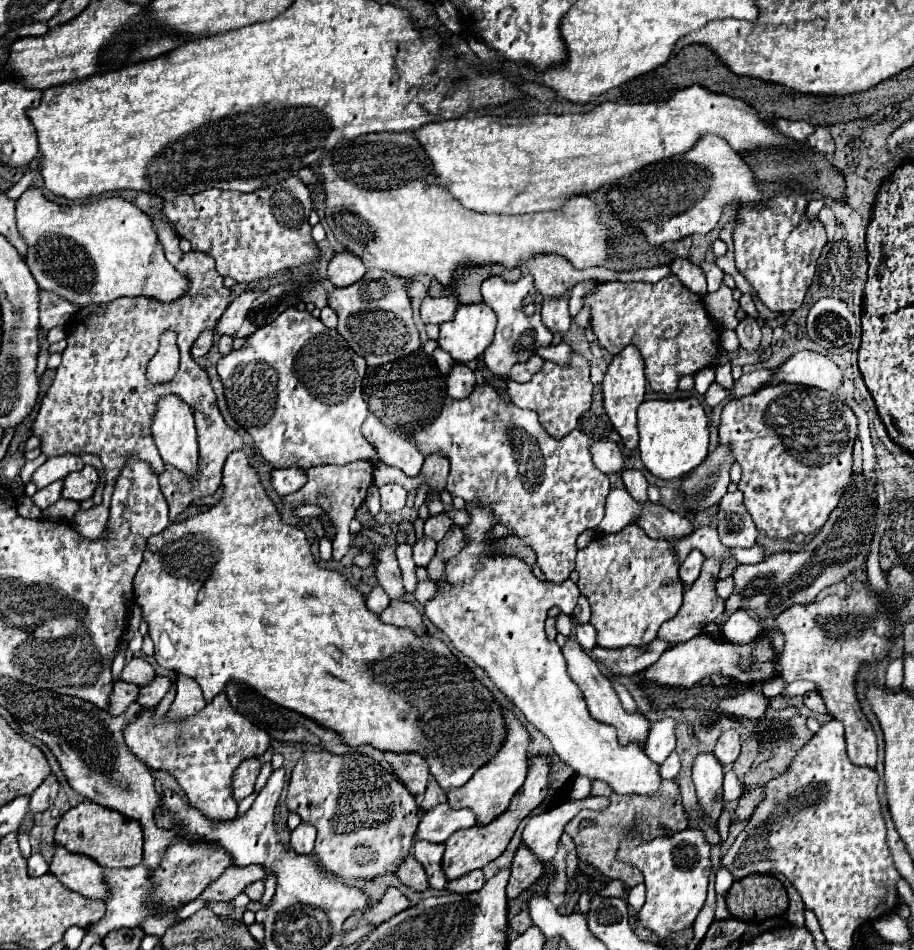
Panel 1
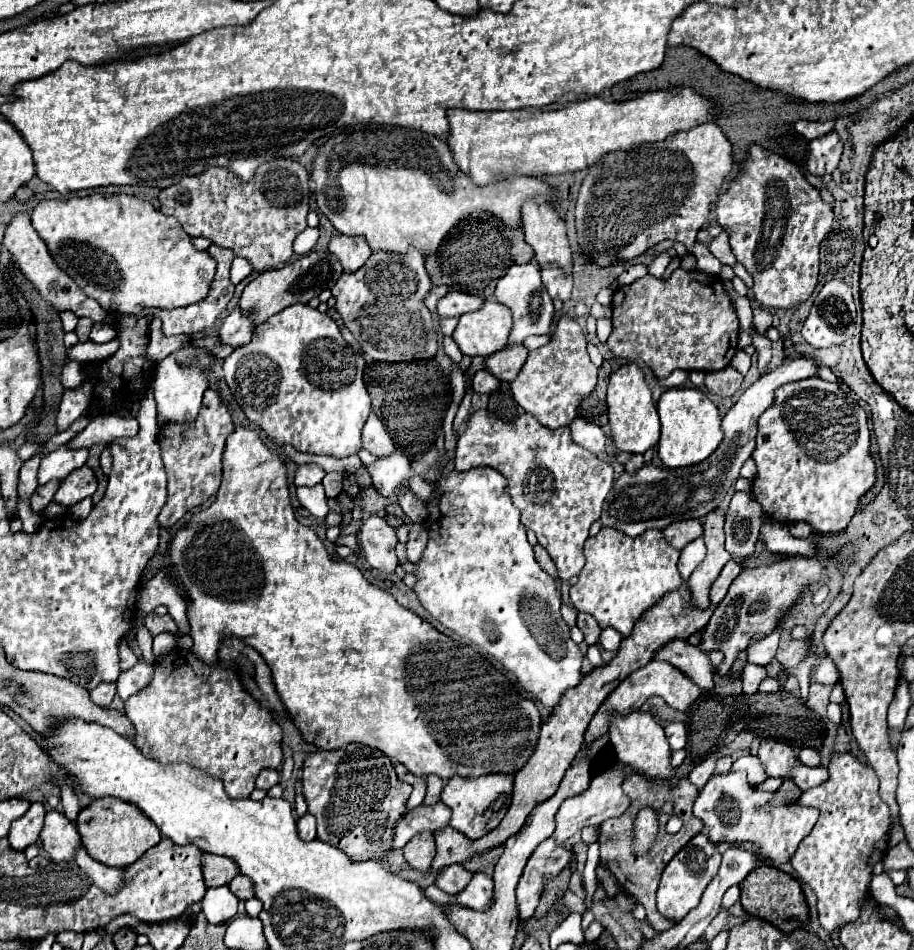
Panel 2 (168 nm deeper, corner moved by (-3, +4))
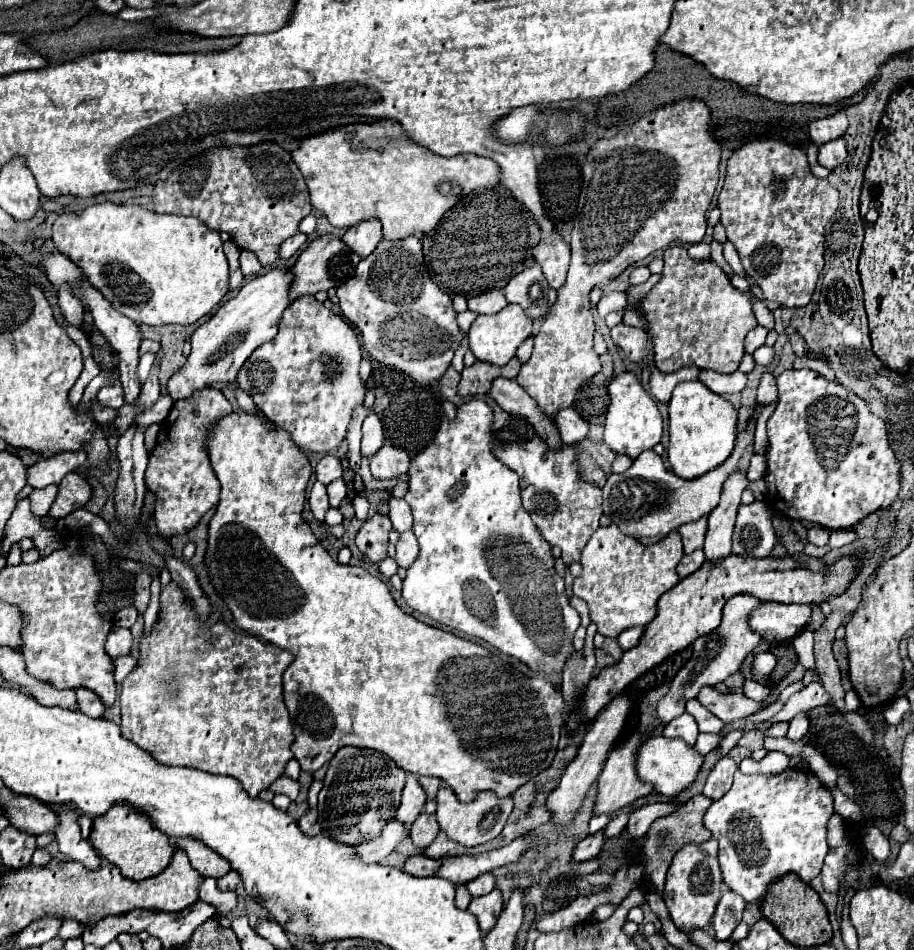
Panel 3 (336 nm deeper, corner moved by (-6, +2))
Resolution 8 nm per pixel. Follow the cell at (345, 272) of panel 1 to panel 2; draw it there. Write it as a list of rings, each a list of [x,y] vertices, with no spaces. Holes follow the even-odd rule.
[[[333,236],[329,252],[337,254],[345,272],[355,272],[371,256],[371,248],[363,236]]]

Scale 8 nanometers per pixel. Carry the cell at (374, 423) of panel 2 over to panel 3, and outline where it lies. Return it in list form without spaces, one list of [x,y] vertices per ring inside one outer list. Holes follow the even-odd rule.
[[[372,412],[362,424],[362,456],[374,456],[384,446],[384,430],[380,418]]]

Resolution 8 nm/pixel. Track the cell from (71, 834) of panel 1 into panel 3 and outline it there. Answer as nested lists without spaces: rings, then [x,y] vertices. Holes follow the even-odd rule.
[[[112,804],[112,810],[108,810],[108,814],[96,816],[88,842],[102,858],[118,866],[120,872],[132,880],[144,880],[162,872],[174,854],[174,846],[170,846],[168,836],[156,830],[146,814],[136,812],[136,808],[128,804]]]

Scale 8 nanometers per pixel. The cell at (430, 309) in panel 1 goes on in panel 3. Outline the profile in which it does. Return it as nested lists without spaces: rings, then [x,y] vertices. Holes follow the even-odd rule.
[[[490,290],[480,296],[474,296],[468,300],[468,310],[478,312],[478,314],[496,314],[506,306],[506,298],[502,290]]]

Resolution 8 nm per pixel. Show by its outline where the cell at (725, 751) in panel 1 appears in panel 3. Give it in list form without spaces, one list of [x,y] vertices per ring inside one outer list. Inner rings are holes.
[[[724,756],[714,766],[714,770],[708,774],[708,780],[706,780],[706,786],[704,786],[704,796],[712,798],[712,800],[722,798],[730,790],[732,776],[734,776],[736,770],[738,770],[738,764],[730,756]]]

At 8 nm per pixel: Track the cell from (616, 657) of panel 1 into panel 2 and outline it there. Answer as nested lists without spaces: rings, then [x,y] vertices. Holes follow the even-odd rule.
[[[673,640],[661,652],[657,652],[655,660],[669,662],[677,670],[681,670],[685,676],[689,676],[701,692],[713,694],[713,668],[707,654],[703,654],[697,646],[691,646],[683,640]]]

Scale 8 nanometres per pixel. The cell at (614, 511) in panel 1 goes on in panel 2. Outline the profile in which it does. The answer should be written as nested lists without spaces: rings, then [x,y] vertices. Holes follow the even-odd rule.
[[[799,356],[795,360],[787,360],[783,366],[763,374],[755,384],[751,384],[739,396],[737,404],[723,418],[721,426],[723,426],[725,438],[721,446],[701,464],[695,464],[689,468],[677,468],[677,470],[663,470],[663,468],[657,468],[653,462],[649,462],[649,464],[643,464],[633,474],[623,472],[613,482],[613,488],[605,498],[603,514],[601,514],[603,526],[617,528],[627,536],[635,538],[647,530],[661,530],[677,520],[703,518],[709,512],[713,512],[725,498],[727,490],[739,478],[739,470],[743,462],[751,456],[755,448],[757,418],[773,404],[775,390],[787,382],[797,382],[809,376],[817,376],[817,366],[819,364],[813,356]]]

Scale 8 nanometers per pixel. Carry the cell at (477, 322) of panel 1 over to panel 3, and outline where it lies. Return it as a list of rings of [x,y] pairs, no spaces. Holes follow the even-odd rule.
[[[508,304],[506,308],[502,308],[498,314],[492,316],[478,316],[472,326],[470,326],[470,350],[472,354],[482,360],[482,362],[490,362],[496,366],[504,366],[512,356],[516,356],[516,348],[520,346],[520,342],[524,342],[528,336],[532,334],[532,322],[530,318],[524,314],[522,306],[518,304]]]

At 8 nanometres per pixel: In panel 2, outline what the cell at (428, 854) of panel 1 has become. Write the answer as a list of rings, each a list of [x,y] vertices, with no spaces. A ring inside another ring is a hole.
[[[453,864],[449,868],[443,868],[439,874],[437,874],[437,886],[449,894],[459,894],[461,890],[465,890],[465,886],[471,882],[473,874],[467,872],[463,866],[459,864]]]

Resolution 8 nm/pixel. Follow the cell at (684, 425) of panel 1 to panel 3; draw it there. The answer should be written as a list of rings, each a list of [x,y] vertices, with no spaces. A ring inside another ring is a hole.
[[[700,380],[680,382],[668,402],[670,410],[670,444],[668,462],[680,478],[698,478],[704,472],[722,464],[736,440],[736,418],[738,412],[728,400],[710,392]]]

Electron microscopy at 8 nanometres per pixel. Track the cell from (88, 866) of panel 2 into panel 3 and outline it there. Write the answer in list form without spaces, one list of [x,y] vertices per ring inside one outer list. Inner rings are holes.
[[[66,810],[60,814],[60,828],[56,830],[56,842],[60,846],[60,852],[68,860],[76,860],[84,864],[84,868],[88,870],[98,870],[102,860],[96,854],[96,850],[92,850],[92,846],[80,836],[80,826],[76,818],[78,814],[72,810]]]

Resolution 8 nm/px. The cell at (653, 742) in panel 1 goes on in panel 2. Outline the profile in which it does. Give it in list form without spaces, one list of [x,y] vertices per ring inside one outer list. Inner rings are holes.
[[[671,722],[665,728],[665,736],[673,750],[681,750],[687,744],[687,724],[685,722]]]

